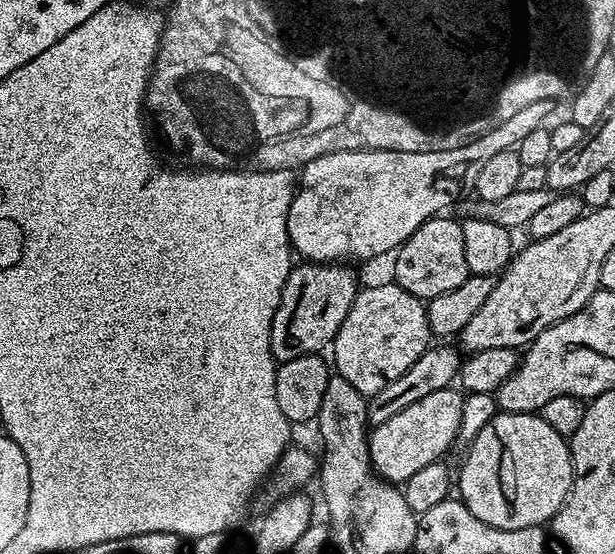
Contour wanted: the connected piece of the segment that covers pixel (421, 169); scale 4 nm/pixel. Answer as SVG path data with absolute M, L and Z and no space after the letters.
M542 101L541 103L529 103L522 111L516 111L509 119L505 119L505 123L501 123L501 127L493 127L493 131L489 131L485 135L481 135L477 139L473 139L469 143L465 143L461 147L453 147L453 151L389 151L388 149L346 149L345 151L337 151L329 155L321 155L317 159L313 159L307 165L302 166L301 172L297 177L297 188L294 197L291 198L291 206L289 207L289 219L287 220L287 234L291 240L291 248L296 254L299 253L304 262L307 263L351 263L354 257L359 261L371 261L374 257L383 257L394 254L399 246L404 245L409 239L409 235L413 235L413 231L417 231L417 227L421 227L421 223L425 223L430 217L438 217L450 205L455 205L462 199L466 193L470 194L474 190L477 183L477 175L481 175L481 167L485 167L492 155L497 155L497 151L505 151L506 149L515 149L521 143L521 139L525 139L533 131L544 128L548 124L547 116L553 109L552 102Z

